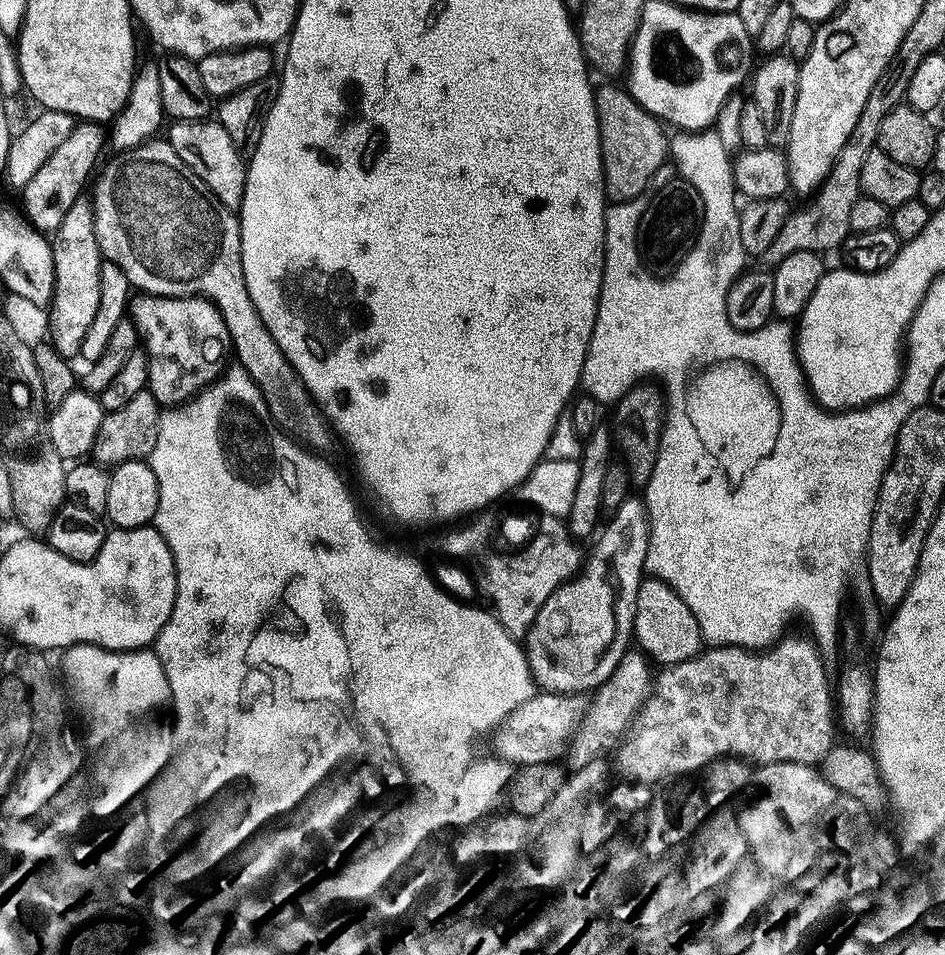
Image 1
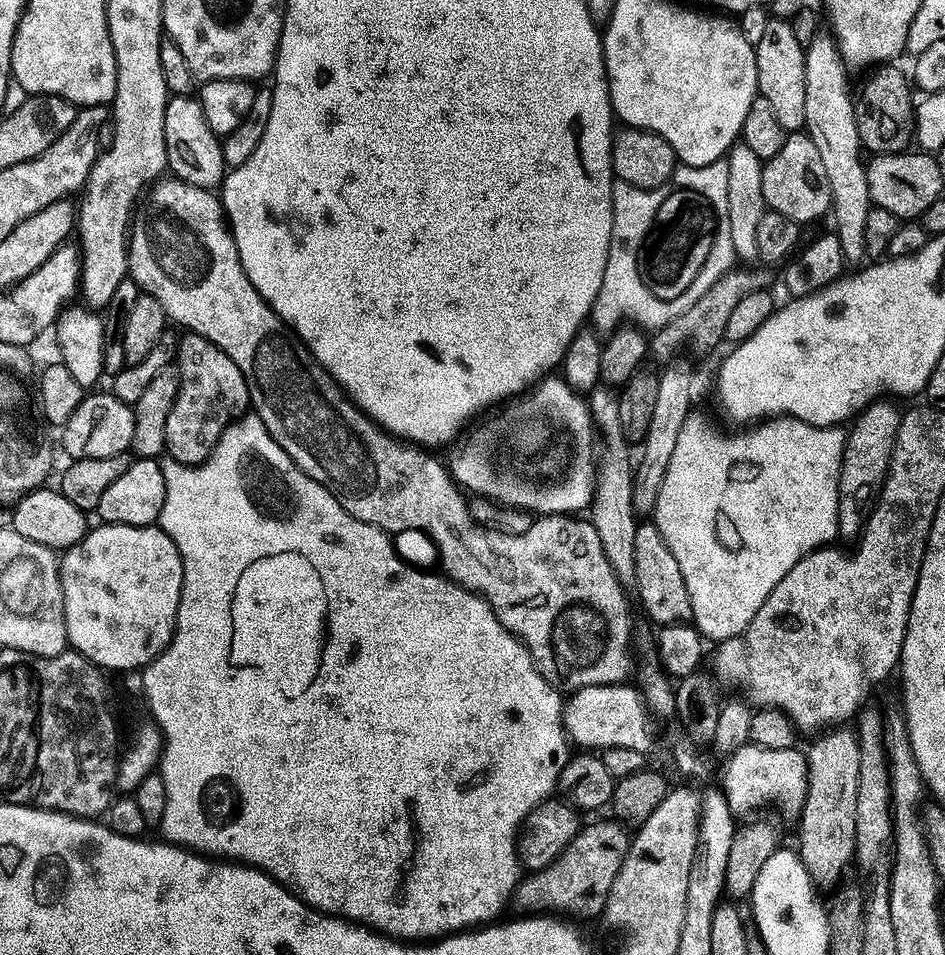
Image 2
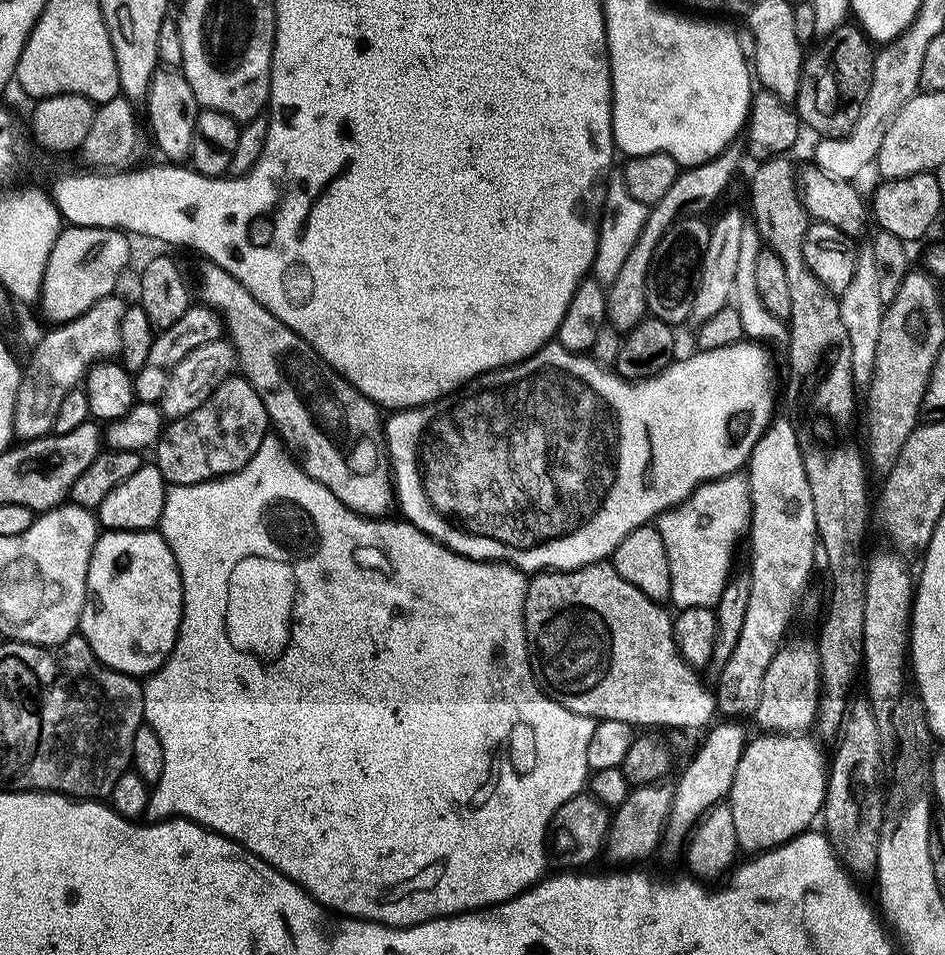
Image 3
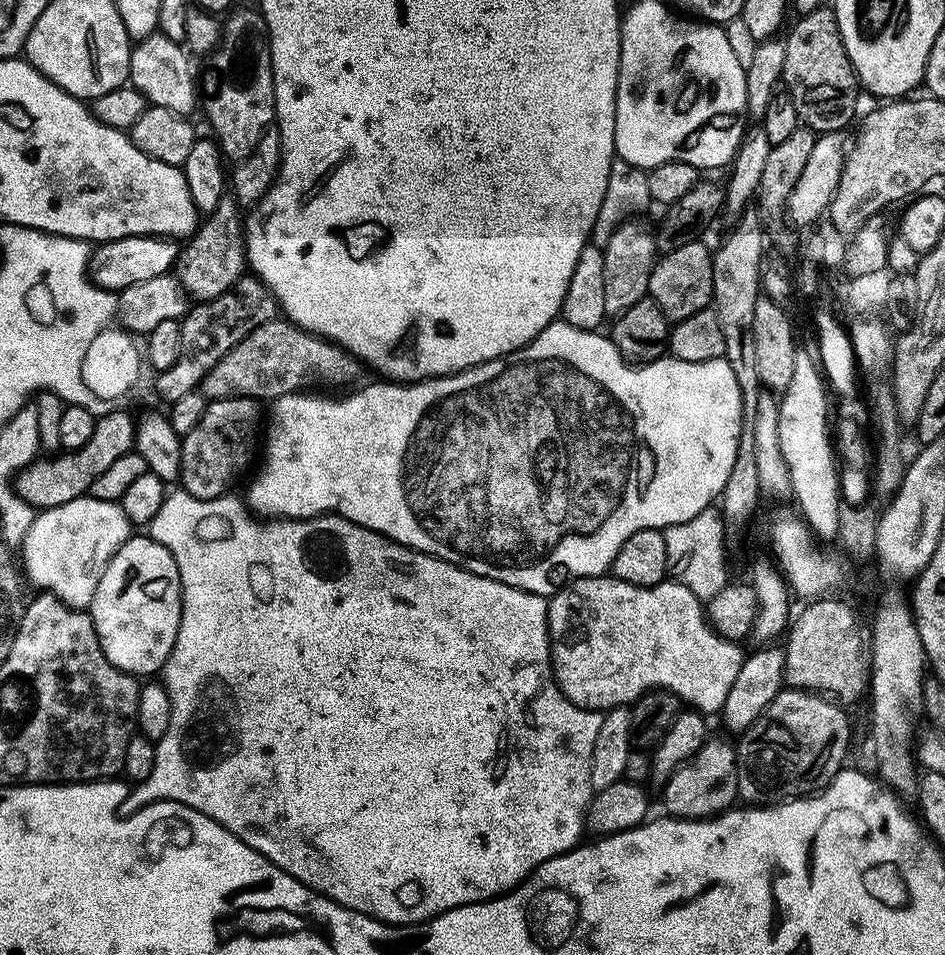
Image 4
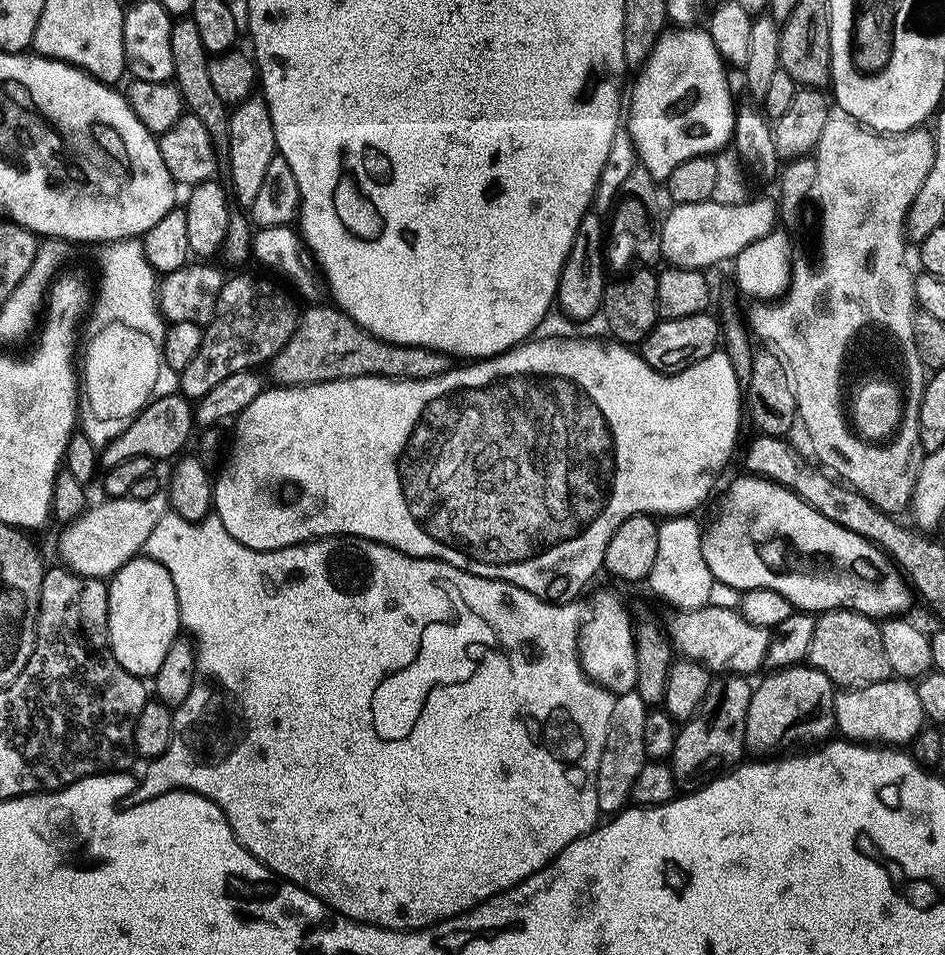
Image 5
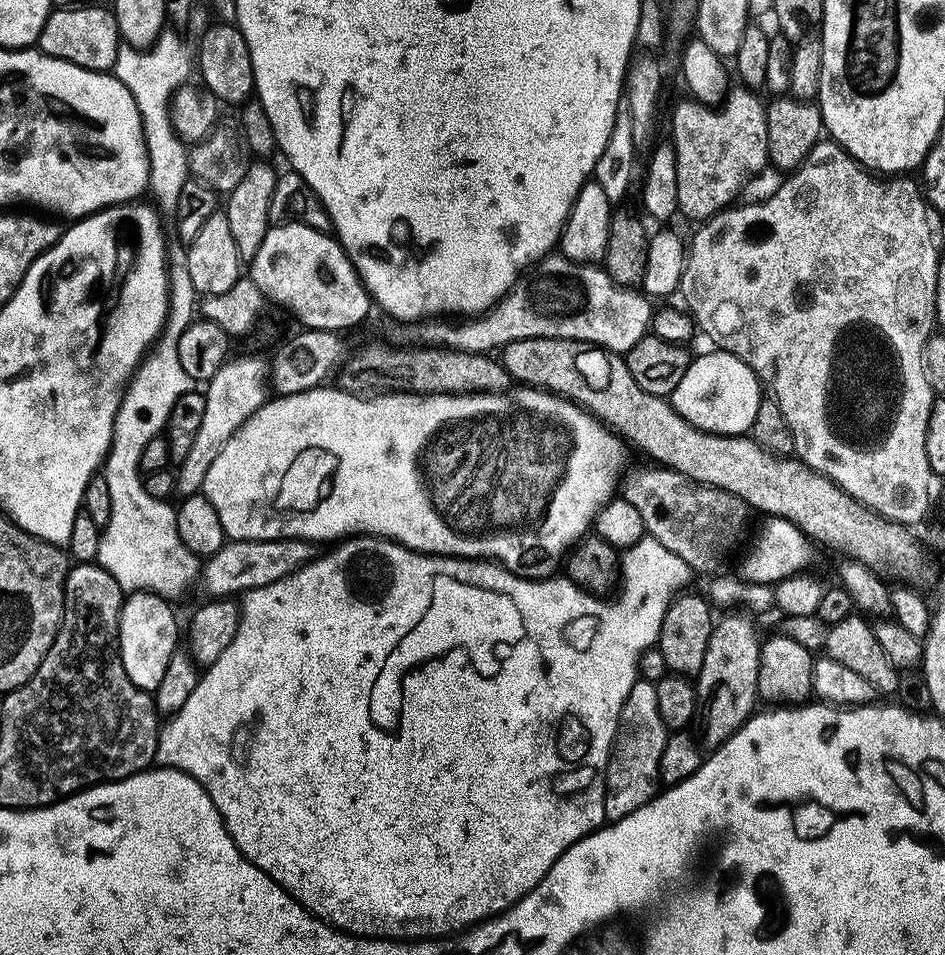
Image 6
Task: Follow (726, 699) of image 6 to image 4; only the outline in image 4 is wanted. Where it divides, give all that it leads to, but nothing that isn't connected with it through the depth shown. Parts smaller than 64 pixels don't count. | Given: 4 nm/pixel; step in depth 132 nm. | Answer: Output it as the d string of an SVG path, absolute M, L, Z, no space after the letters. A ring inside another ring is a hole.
M709 739L663 785L665 813L678 820L710 820L733 811L740 800L737 751L733 741Z

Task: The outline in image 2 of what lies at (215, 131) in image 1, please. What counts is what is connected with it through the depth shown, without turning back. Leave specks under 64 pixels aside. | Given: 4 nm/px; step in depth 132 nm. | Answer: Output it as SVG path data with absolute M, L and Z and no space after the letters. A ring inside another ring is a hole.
M172 96L166 110L166 150L171 175L196 188L216 190L226 175L224 146L221 137L210 130L199 99L192 96Z

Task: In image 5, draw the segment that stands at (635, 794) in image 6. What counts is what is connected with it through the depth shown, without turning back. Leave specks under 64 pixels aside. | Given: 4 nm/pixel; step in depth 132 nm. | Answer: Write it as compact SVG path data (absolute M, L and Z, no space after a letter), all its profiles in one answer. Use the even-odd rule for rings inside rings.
M627 692L619 697L614 706L614 718L610 718L610 734L606 742L606 750L602 754L602 766L598 770L598 806L605 817L612 818L629 807L632 791L642 774L642 770L649 764L646 754L646 726L650 707L635 692Z

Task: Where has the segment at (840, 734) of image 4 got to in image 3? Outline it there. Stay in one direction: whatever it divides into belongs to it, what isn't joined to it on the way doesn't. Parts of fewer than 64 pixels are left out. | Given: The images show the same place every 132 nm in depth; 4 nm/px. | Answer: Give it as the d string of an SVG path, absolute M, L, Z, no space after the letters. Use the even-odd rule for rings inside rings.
M811 735L757 736L742 754L728 799L739 846L750 856L785 847L821 817L830 769L829 757L824 757L823 750L811 740Z

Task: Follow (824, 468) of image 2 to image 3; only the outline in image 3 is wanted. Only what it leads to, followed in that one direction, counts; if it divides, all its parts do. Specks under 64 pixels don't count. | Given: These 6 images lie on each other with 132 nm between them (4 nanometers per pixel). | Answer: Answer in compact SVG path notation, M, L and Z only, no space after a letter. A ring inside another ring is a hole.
M743 475L711 480L693 491L682 504L659 517L658 527L670 558L672 599L677 609L715 609L734 576L732 559L740 539L749 535L752 524L749 481Z

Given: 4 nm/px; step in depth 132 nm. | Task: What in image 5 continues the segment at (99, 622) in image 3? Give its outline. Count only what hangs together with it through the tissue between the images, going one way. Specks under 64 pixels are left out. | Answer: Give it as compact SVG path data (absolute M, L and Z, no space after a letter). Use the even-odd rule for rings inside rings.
M147 558L134 559L121 572L111 577L108 593L110 594L110 638L118 662L130 674L141 678L155 678L182 632L178 590L174 590L174 578L170 578L170 570Z

